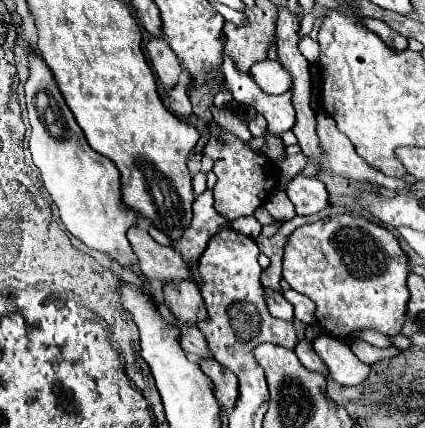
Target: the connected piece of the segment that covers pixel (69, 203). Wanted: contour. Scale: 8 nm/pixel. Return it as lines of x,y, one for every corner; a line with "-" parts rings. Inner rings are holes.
30,49
28,51
28,63
30,63
30,77
24,85
26,91
26,105
28,105
28,119
32,125
32,137
30,137
30,153
34,159
34,165
42,173
44,187
48,189
52,201
58,207
60,219
66,225
66,229
80,239
84,245
90,249
98,249
108,253
114,261
120,263
124,271
138,271
138,263
134,253
130,251
130,243
126,239
126,231
136,223
136,213
122,203
120,195
120,173
114,167
114,163
96,153
82,129
77,124
74,115
67,106
58,83
54,81
54,75
50,67
44,63
38,51
-
38,91
48,91
56,99
57,106
67,126
69,126
68,139
56,139
48,133
48,129
40,123
38,113
36,113
36,93

